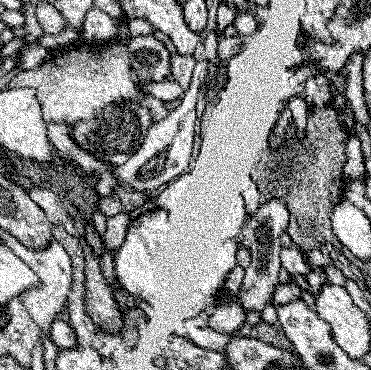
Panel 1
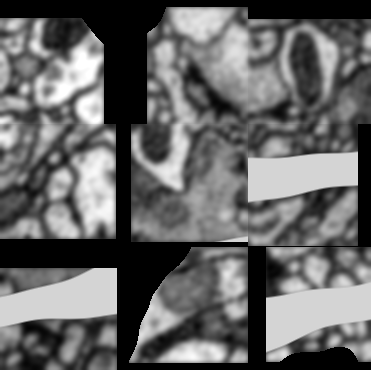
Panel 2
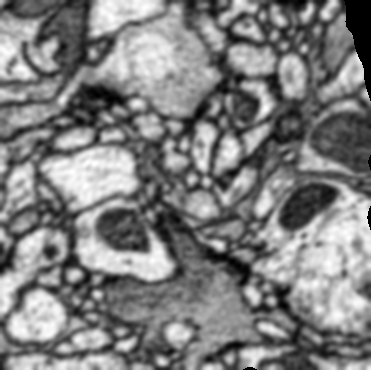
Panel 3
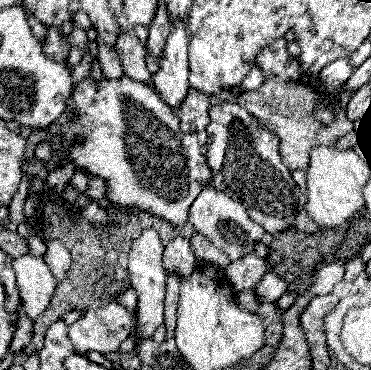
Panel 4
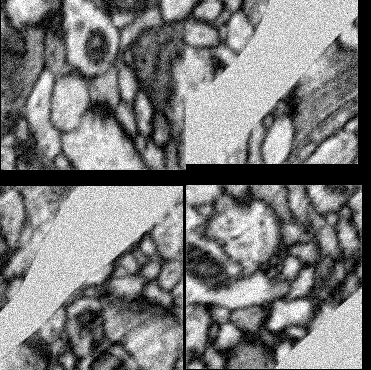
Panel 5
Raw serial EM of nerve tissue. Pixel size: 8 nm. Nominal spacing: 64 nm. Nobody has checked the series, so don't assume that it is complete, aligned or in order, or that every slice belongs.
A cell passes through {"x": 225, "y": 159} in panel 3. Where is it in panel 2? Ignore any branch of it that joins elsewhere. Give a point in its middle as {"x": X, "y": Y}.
{"x": 276, "y": 146}

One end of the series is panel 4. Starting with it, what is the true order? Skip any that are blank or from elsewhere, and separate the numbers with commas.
4, 5, 1, 2, 3

